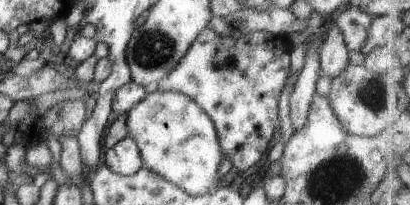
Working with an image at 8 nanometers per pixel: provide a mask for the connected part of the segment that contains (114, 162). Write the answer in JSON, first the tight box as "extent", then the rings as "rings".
{"extent":[104,136,145,176],"rings":[[[127,136],[104,153],[105,164],[112,171],[129,176],[145,166],[137,143]]]}

